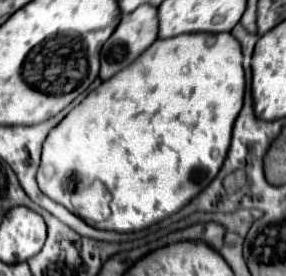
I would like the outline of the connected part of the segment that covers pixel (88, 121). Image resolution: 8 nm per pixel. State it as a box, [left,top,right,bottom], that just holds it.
[37,34,245,232]

